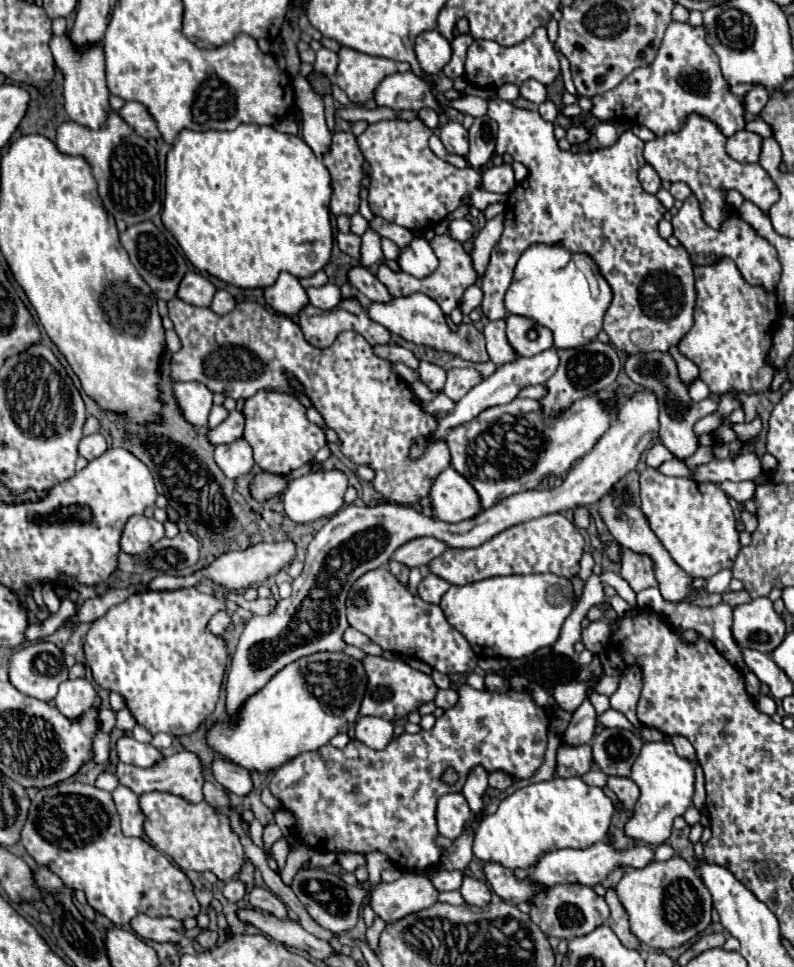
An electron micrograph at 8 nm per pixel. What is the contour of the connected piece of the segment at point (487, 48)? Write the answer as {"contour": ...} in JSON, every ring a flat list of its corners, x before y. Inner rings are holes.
{"contour":[[538,27,532,37,524,39,518,45,512,45,508,49,502,49,496,41,484,41,476,39,468,47,468,59,466,59,466,81,470,85,482,87,482,89,498,89,504,83,522,85,526,79,536,79,544,85,552,85,554,79,560,73,558,57,554,53,554,45,546,37,546,27]]}

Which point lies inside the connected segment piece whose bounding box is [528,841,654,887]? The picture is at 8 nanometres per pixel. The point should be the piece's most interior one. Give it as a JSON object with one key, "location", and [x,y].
{"location":[589,866]}

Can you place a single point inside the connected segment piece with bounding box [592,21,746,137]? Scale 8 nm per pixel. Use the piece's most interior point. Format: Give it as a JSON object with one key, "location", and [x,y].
{"location":[685,76]}

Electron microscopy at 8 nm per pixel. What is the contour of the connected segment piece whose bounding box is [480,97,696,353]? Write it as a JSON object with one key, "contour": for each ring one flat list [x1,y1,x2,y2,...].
{"contour":[[500,97,488,99,488,117,498,124,496,133,496,153,510,154,514,161,525,166,536,166,536,173,530,171,528,177,508,193,506,211,504,211,504,233,498,245,492,251,488,275,482,277,482,313,488,319,504,319,504,293,512,283,514,267,520,255,532,247,534,243,546,245,564,245,570,253,586,253,598,265,600,273,608,281,612,289,612,303,604,315,604,331,610,337,610,343,626,353,638,351,668,351,670,345,678,345,678,341,688,333,692,327,692,311,696,301,694,291,694,275,692,275,692,261,688,251,678,245,670,247,666,239,658,233,658,223,664,217,664,207,656,199,642,189,638,181,638,171,646,163,642,157,644,143,632,133,624,131,612,147,588,151,588,153,570,153,562,151,554,137,554,125,544,121,538,113,518,109]]}

